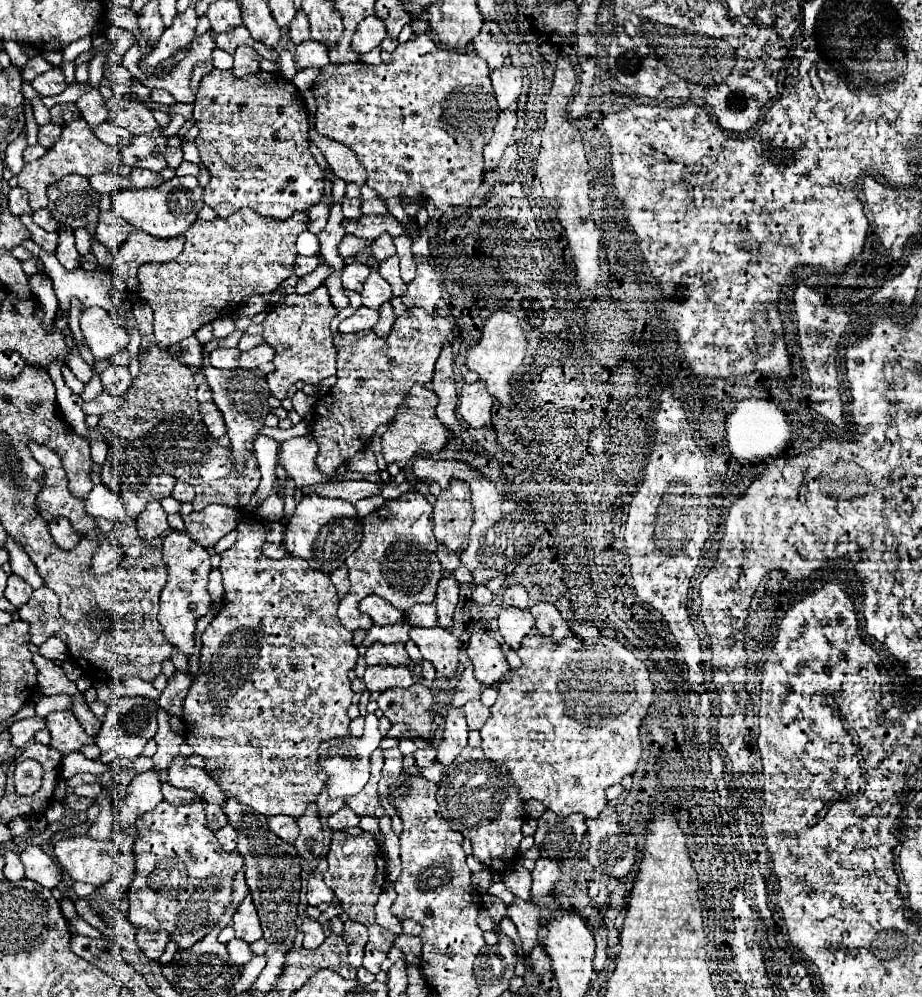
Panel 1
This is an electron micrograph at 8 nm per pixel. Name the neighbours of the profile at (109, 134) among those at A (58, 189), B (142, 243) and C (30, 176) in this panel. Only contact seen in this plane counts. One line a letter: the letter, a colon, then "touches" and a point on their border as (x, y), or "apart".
A: apart
B: apart
C: touches (102, 140)

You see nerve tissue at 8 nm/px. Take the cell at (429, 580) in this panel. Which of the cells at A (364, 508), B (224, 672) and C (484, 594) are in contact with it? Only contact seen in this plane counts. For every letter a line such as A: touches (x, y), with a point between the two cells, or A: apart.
A: touches (373, 510)
B: touches (339, 619)
C: apart

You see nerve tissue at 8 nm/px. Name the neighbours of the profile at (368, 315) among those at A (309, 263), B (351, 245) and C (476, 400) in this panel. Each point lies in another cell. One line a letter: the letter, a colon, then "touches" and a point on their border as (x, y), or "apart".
A: apart
B: apart
C: apart

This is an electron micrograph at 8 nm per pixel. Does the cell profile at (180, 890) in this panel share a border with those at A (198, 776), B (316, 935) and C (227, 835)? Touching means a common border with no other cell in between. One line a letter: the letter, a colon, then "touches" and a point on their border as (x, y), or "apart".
A: touches (202, 799)
B: apart
C: touches (221, 845)

